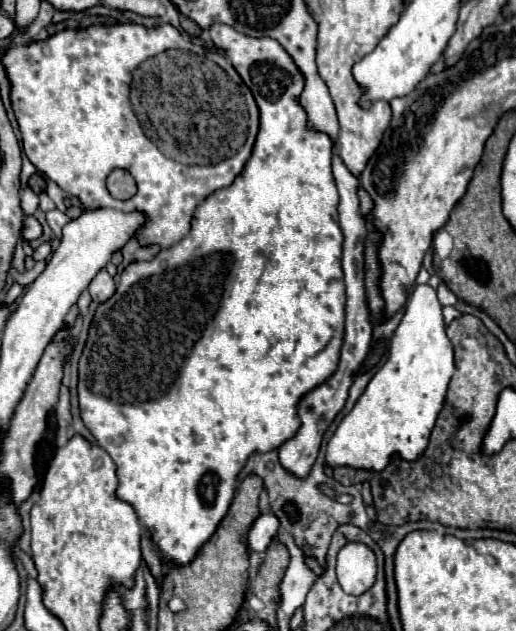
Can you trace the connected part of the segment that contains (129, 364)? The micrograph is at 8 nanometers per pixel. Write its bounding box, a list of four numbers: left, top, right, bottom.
[79,24,345,564]

